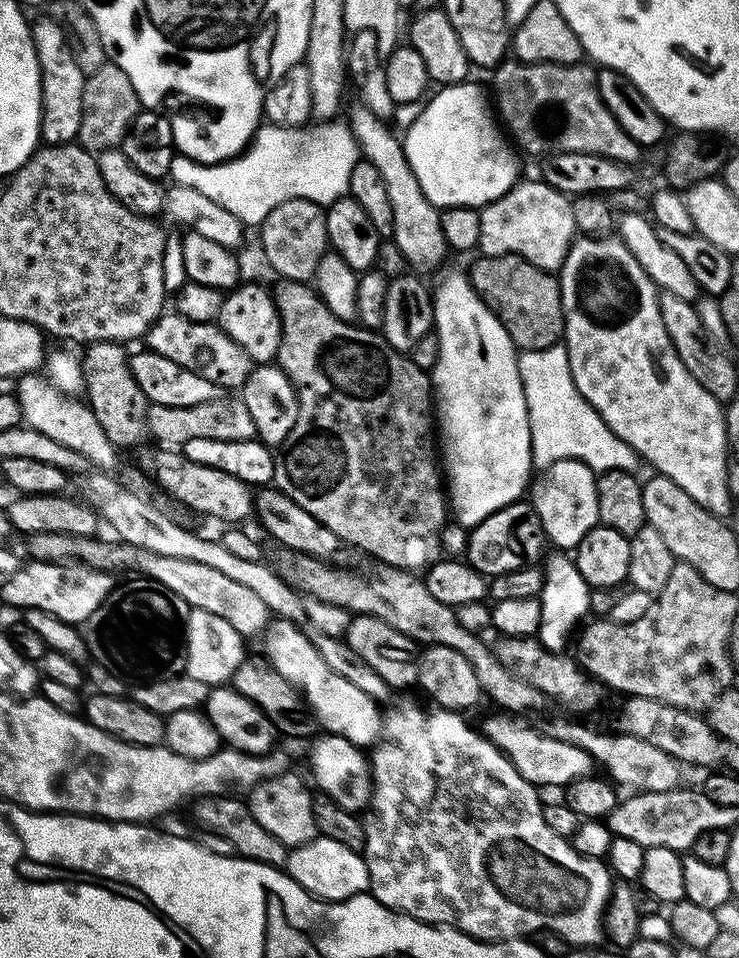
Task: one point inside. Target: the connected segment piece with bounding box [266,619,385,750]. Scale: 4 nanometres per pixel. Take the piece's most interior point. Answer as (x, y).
(352, 714)

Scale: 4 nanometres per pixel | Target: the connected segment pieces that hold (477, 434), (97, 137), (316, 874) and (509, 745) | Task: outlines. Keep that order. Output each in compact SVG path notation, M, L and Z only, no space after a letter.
M456 272L446 275L437 286L433 293L433 318L434 318L434 335L440 343L440 353L436 356L436 369L431 369L430 379L434 389L434 416L438 424L438 444L442 449L442 464L446 469L446 496L450 501L450 512L456 515L456 520L460 524L465 524L465 529L471 530L476 525L481 524L486 518L490 518L490 514L494 514L498 510L502 510L508 504L517 503L521 499L520 496L525 495L526 489L530 484L530 477L533 475L532 466L532 433L528 430L524 432L516 432L516 423L521 426L528 423L528 399L524 393L524 378L522 375L522 364L518 359L518 349L513 344L510 334L506 334L506 330L502 326L502 322L498 322L498 318L492 311L482 302L480 295L472 288L469 277L464 273Z
M106 62L94 70L84 81L82 88L82 122L78 126L76 140L80 147L93 154L99 154L119 148L124 140L126 130L138 119L138 113L142 105L136 97L134 86L130 78L126 78L126 70L122 70L116 64Z
M324 834L317 835L316 839L305 844L295 845L289 851L286 871L290 879L298 882L298 886L302 886L310 895L325 902L348 900L351 896L369 891L368 867L363 855L357 849L355 852L350 845Z
M496 714L485 722L482 727L483 735L497 745L504 754L512 760L516 767L530 783L537 786L543 784L561 784L567 786L573 780L581 780L583 776L593 775L594 759L591 754L578 746L558 741L555 735L543 736L524 724L519 724L517 717L512 714Z

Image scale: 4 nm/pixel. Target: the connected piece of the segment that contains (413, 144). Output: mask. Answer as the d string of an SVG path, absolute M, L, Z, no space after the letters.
M472 83L441 87L437 91L440 93L429 104L427 101L423 105L423 111L402 136L406 162L410 164L422 194L426 194L428 201L441 210L479 210L490 201L505 196L521 175L516 156L512 153L513 145L506 139L490 107L489 97L487 100L483 90Z

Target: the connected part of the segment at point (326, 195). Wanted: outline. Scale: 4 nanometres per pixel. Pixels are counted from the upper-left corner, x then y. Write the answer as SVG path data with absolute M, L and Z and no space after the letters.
M264 122L256 129L255 136L240 155L225 160L223 164L197 164L189 156L176 154L170 162L168 176L172 184L190 186L198 190L198 194L206 194L206 198L230 210L230 214L234 214L234 218L238 218L245 226L263 224L264 219L287 200L310 200L314 204L327 206L333 204L335 200L342 199L349 191L354 173L357 171L356 160L361 159L360 147L356 144L352 129L347 123L338 123L320 122L314 126L317 128L304 129L303 127L283 128L280 124Z

